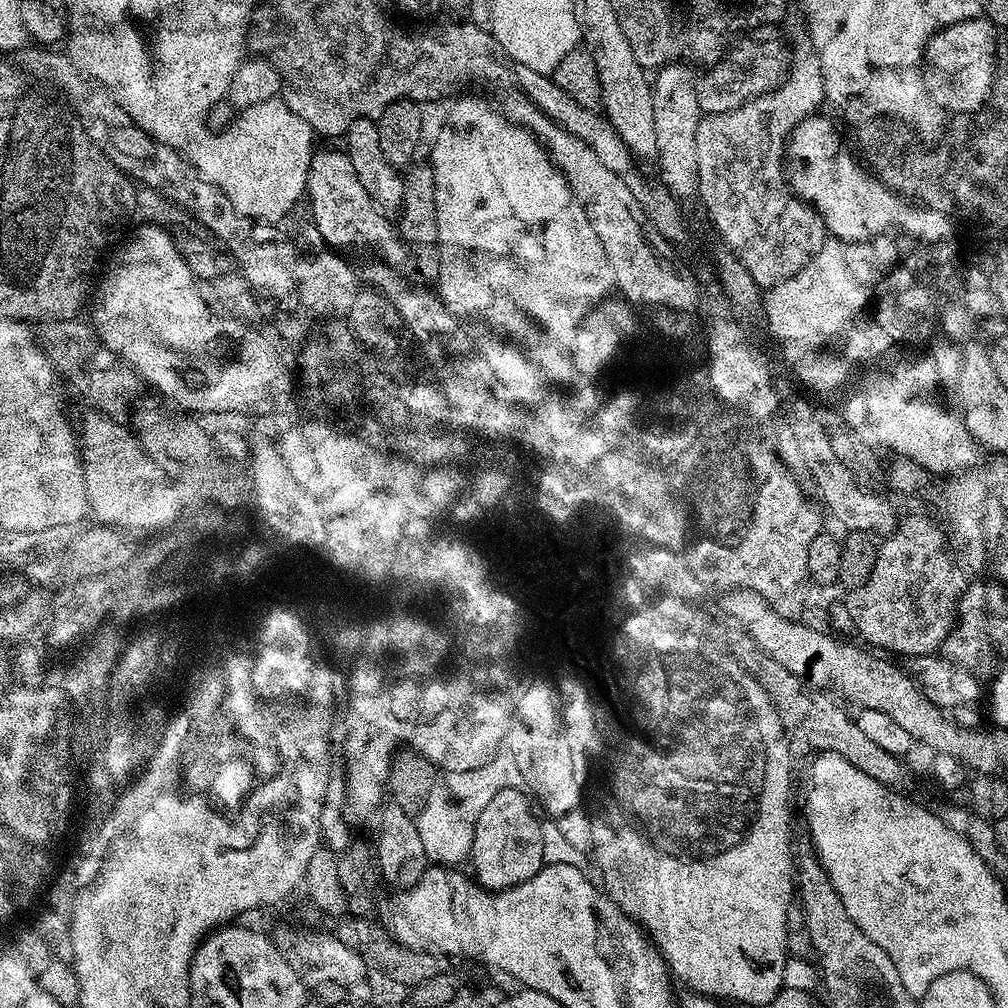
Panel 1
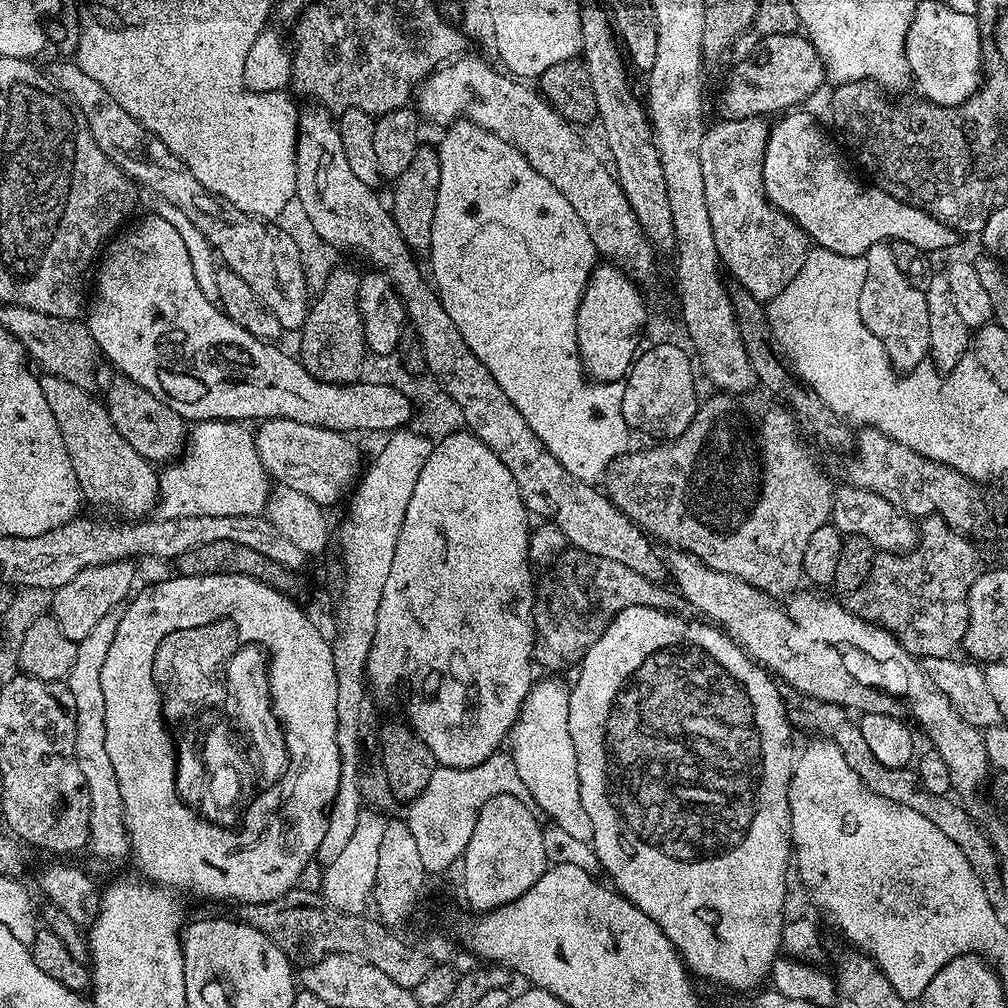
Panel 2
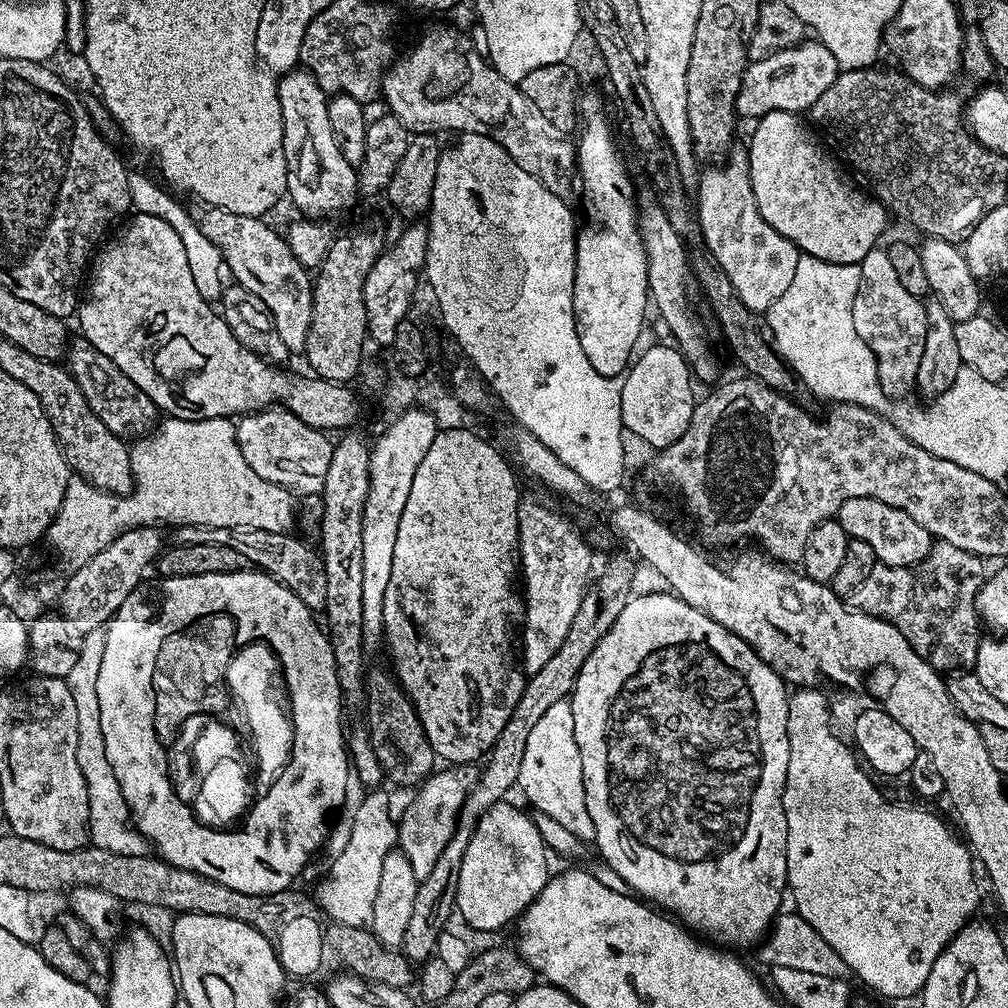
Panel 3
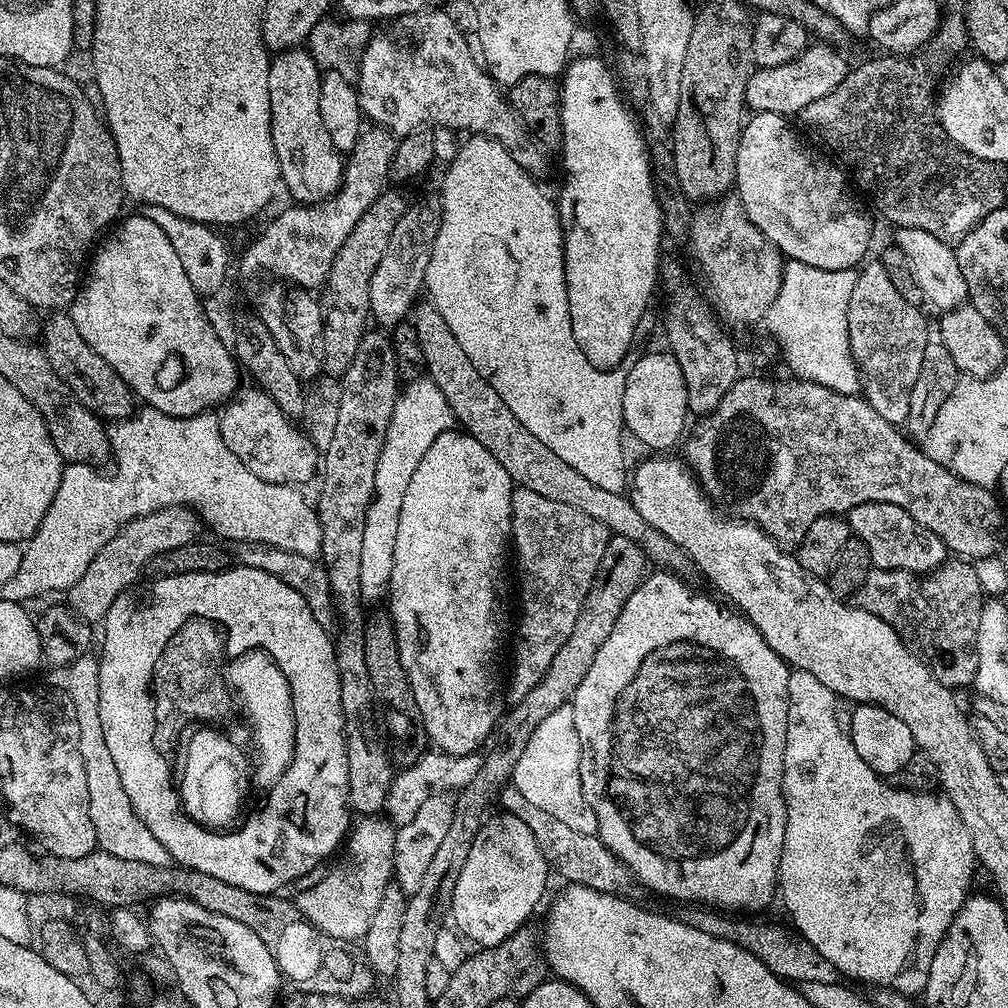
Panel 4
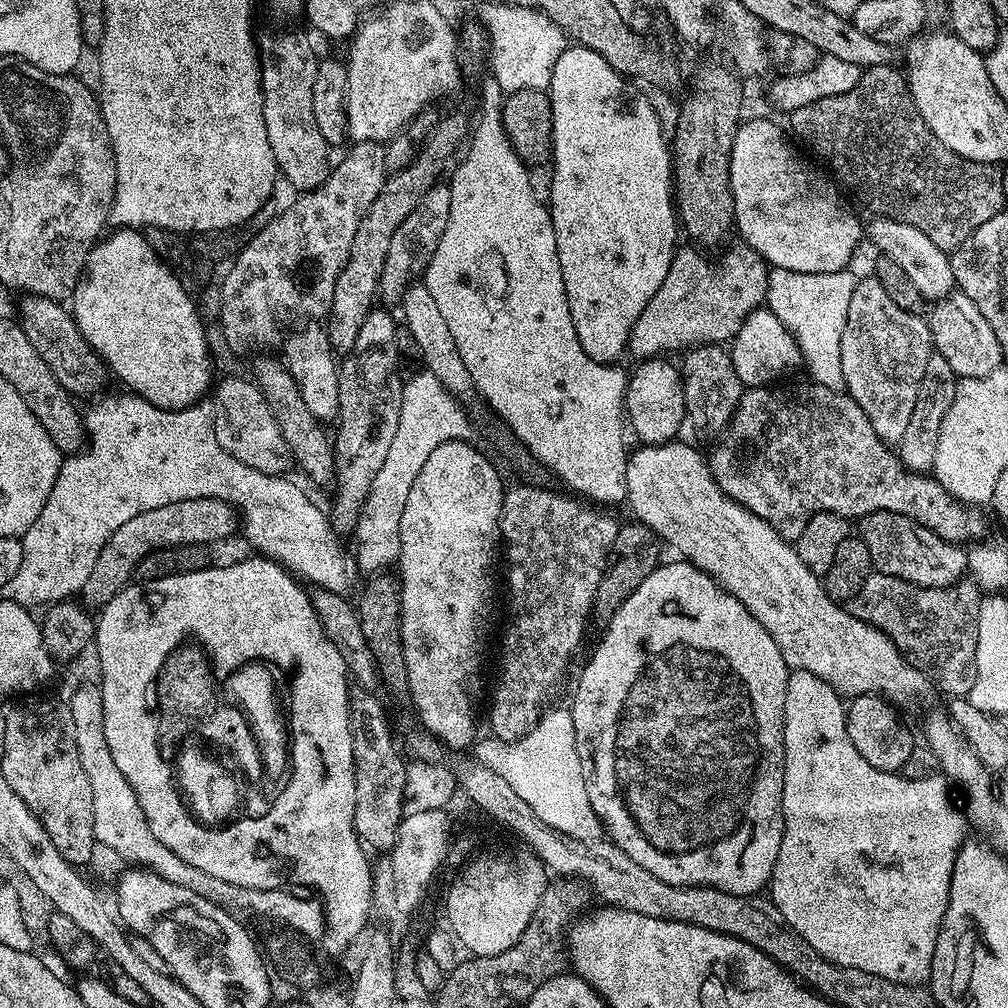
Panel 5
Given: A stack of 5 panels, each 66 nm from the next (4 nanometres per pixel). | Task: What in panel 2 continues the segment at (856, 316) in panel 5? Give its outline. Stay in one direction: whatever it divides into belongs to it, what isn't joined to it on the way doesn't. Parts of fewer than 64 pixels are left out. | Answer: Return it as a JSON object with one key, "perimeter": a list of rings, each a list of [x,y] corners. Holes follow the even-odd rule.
{"perimeter":[[[887,243],[870,246],[863,257],[866,262],[866,282],[858,298],[862,322],[888,351],[893,369],[907,374],[921,367],[929,355],[930,310],[926,306],[926,298],[923,291],[911,284],[902,270],[898,270],[898,262],[894,262],[894,254]]]}

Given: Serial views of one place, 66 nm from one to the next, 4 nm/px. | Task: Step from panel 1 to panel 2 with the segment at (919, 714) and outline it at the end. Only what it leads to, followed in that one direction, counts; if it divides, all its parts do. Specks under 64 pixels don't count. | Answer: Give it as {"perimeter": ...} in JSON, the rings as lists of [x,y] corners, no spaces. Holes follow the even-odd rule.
{"perimeter":[[[672,550],[669,553],[666,556],[667,571],[676,579],[675,587],[687,603],[692,608],[696,607],[701,612],[701,617],[727,632],[760,667],[768,669],[773,677],[781,681],[784,679],[790,687],[797,688],[794,690],[799,695],[834,703],[856,714],[873,712],[899,718],[905,715],[905,705],[895,695],[887,696],[886,693],[863,684],[848,669],[843,656],[845,653],[839,647],[824,644],[794,630],[787,611],[781,605],[779,608],[776,605],[779,603],[767,592],[750,586],[736,576],[722,574],[706,566],[689,552]]]}

